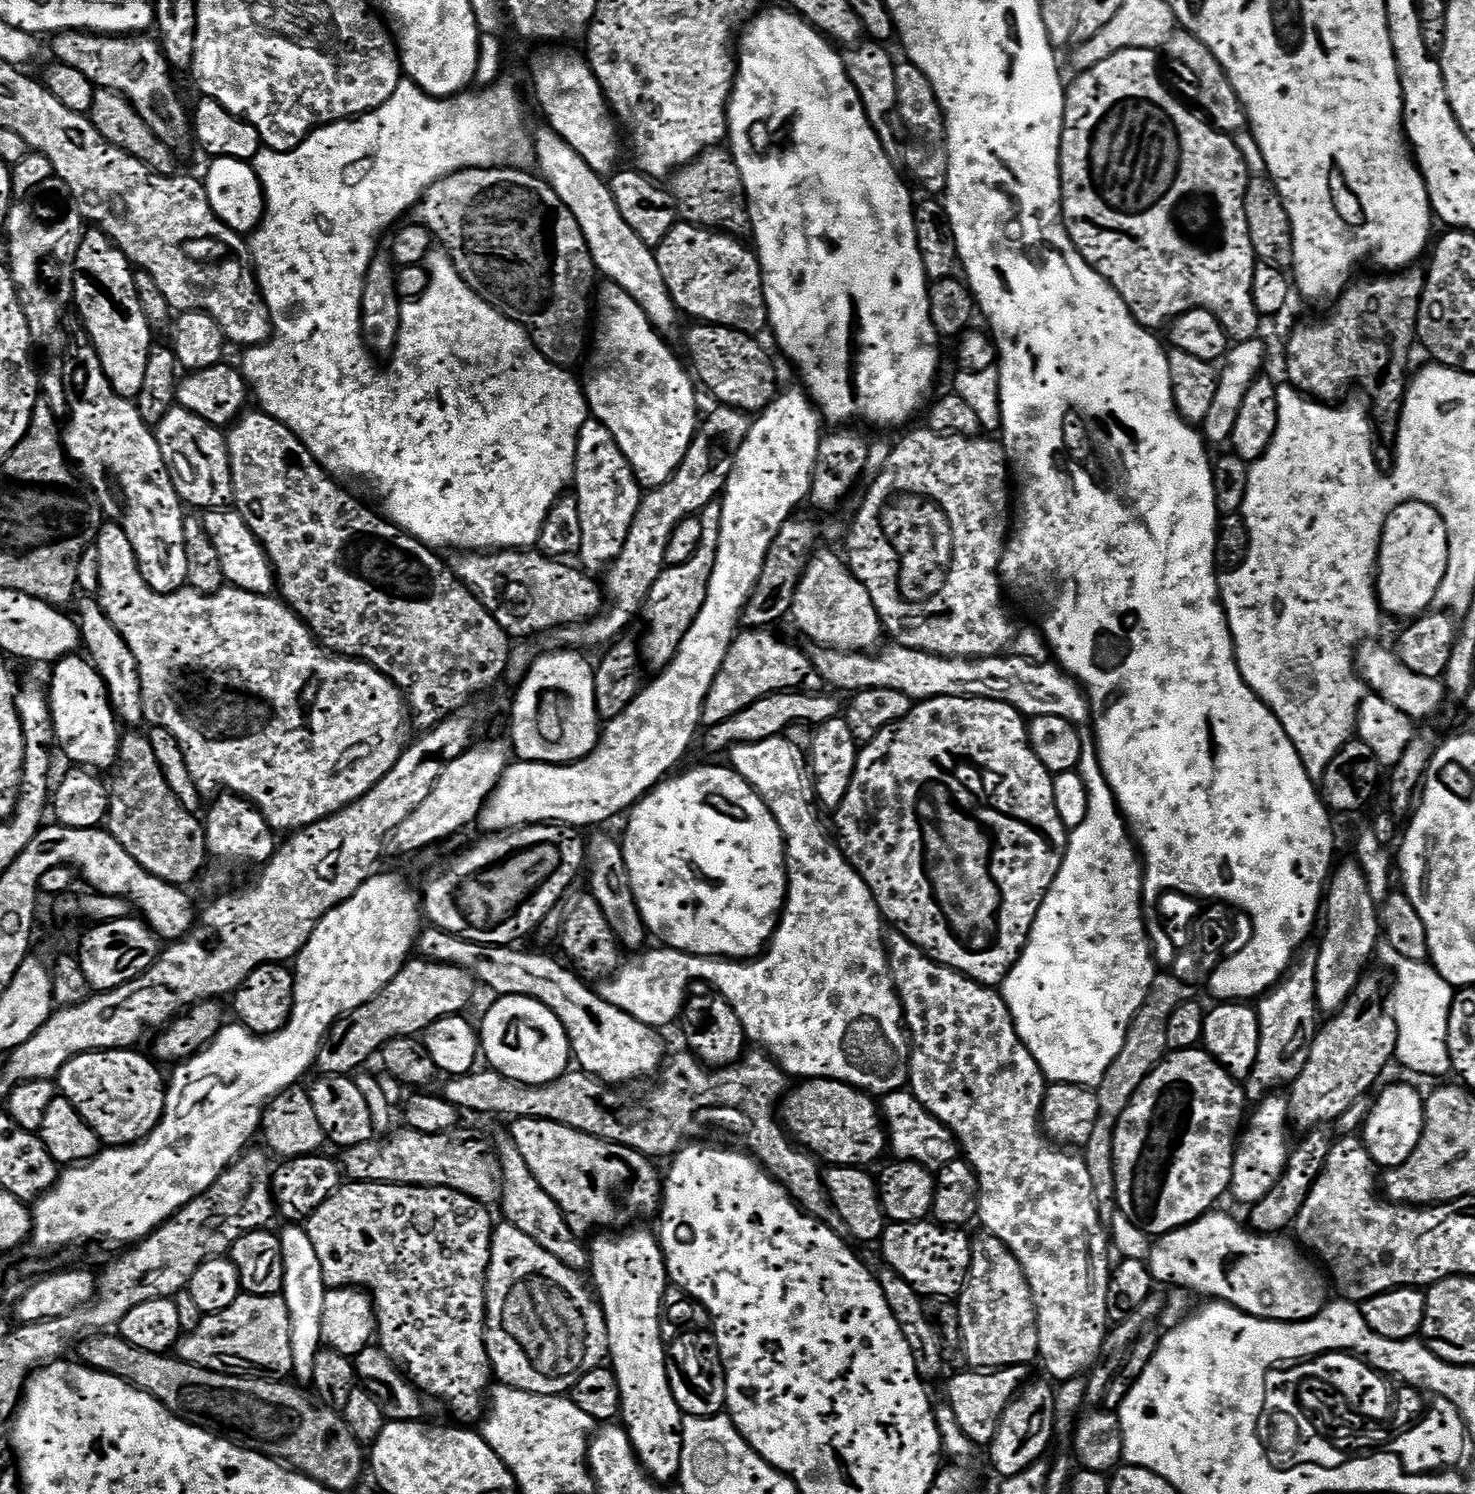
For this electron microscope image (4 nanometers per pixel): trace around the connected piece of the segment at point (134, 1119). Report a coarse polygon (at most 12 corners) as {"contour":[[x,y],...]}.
{"contour":[[135,1049],[85,1052],[56,1086],[108,1146],[158,1126],[167,1085]]}

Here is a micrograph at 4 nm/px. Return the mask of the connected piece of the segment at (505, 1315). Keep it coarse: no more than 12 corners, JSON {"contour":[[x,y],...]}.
{"contour":[[495,1225],[495,1379],[568,1394],[608,1356],[581,1273]]}

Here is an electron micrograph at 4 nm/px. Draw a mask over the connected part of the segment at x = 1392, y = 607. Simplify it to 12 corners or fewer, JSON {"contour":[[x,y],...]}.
{"contour":[[1395,508],[1380,535],[1375,594],[1385,613],[1433,607],[1446,574],[1444,519]]}

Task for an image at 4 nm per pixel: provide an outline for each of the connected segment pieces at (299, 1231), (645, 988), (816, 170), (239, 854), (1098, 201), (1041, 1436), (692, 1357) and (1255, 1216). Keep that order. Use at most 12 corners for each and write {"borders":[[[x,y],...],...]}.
{"borders":[[[304,1226],[279,1233],[297,1381],[322,1351],[326,1285]],[[783,735],[731,768],[786,841],[749,961],[667,946],[600,997],[664,1030],[692,980],[789,1077],[880,1098],[910,1040],[866,882]],[[799,12],[726,144],[770,332],[825,421],[936,380],[912,192]],[[221,791],[203,817],[209,857],[267,864],[278,836],[251,800]],[[1151,48],[1064,94],[1060,211],[1143,328],[1255,340],[1248,164]],[[1026,1383],[986,1453],[1000,1478],[1049,1455],[1056,1388]],[[715,1335],[667,1345],[670,1390],[685,1416],[719,1416],[726,1374]],[[1304,1134],[1247,1223],[1284,1234],[1326,1166],[1333,1141]]]}

